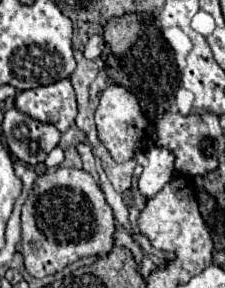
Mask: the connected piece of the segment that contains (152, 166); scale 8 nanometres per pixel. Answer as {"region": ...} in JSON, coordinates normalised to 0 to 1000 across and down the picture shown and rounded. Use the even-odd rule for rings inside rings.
{"region":[[[671,510],[644,531],[644,573],[618,615],[618,670],[644,691],[689,684],[689,670],[707,670],[707,656],[724,656],[724,642],[769,608],[778,608],[778,580],[769,580],[769,538],[751,531],[751,517]]]}

